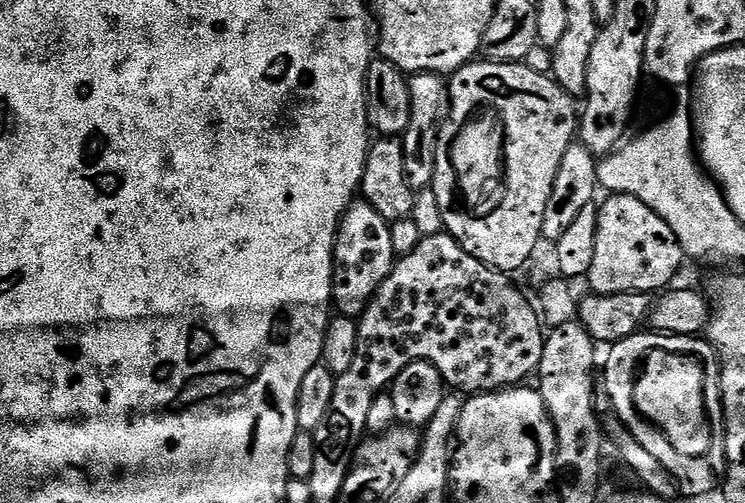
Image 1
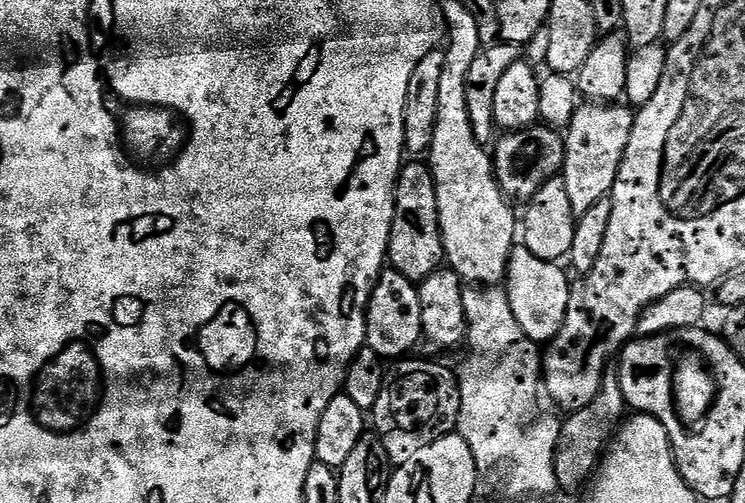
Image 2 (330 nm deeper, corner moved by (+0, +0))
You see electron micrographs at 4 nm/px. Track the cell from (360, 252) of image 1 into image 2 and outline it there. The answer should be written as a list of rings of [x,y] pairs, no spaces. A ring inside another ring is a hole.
[[[391,266],[385,267],[372,291],[368,303],[366,322],[366,346],[374,350],[386,362],[396,362],[407,357],[416,343],[421,343],[424,334],[422,326],[422,302],[419,287],[413,281],[398,274]]]

